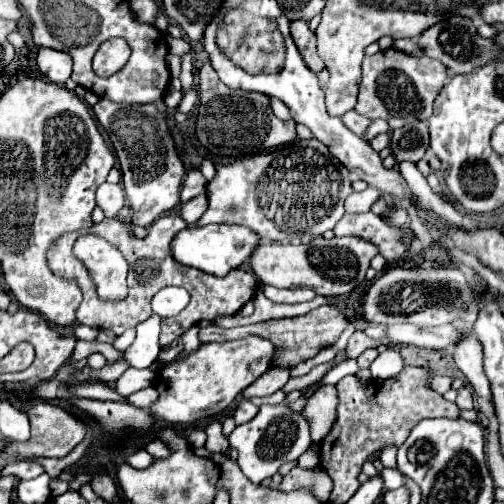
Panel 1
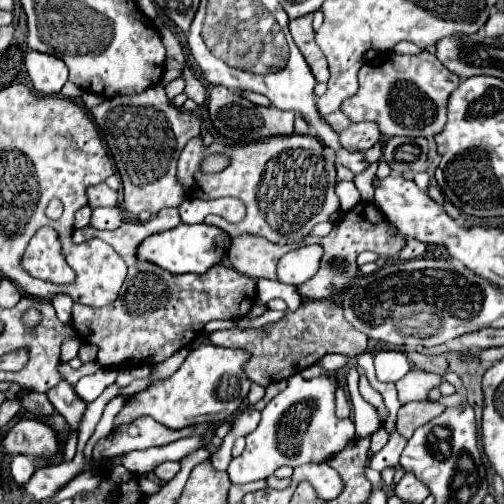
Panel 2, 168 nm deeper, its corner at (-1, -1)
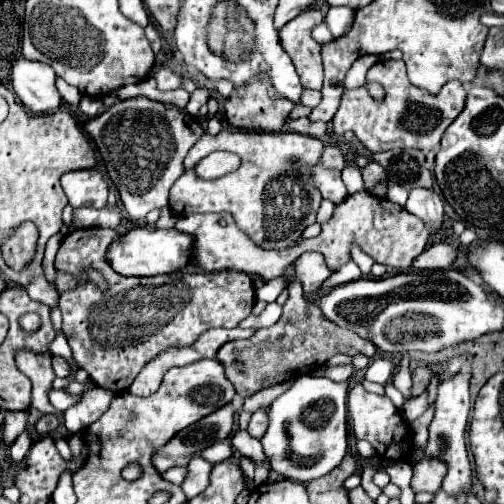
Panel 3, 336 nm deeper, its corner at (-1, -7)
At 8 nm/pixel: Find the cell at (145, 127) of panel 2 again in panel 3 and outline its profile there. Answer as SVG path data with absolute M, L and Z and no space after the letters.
M146 97L114 103L104 113L88 119L84 129L96 141L106 171L132 219L144 219L152 209L168 205L170 187L184 173L182 161L188 149L204 135L200 123L186 111Z

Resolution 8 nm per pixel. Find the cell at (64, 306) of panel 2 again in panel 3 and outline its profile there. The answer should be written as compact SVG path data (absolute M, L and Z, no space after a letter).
M34 277L32 283L26 287L28 295L34 299L34 301L40 301L44 305L48 305L50 309L58 307L58 299L60 299L60 293L56 291L56 287L52 287L44 277Z

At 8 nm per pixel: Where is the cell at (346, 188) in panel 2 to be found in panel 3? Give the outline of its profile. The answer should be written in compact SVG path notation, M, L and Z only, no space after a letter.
M316 165L316 167L312 167L312 173L314 173L314 183L320 189L324 199L330 199L336 205L344 201L348 191L346 191L346 185L344 185L344 181L340 177L340 171Z

